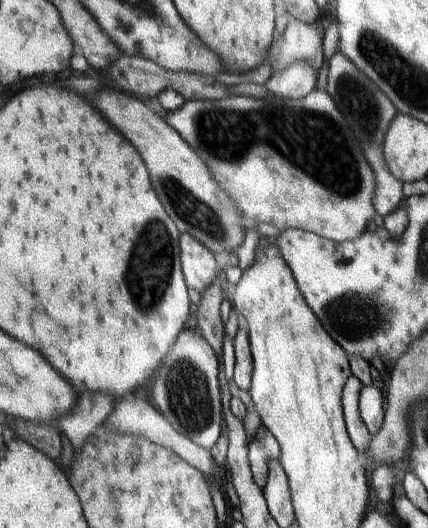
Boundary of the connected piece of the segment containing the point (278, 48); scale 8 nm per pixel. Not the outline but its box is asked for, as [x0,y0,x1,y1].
[265,18,325,74]

